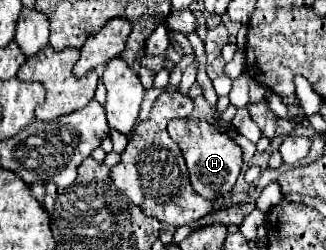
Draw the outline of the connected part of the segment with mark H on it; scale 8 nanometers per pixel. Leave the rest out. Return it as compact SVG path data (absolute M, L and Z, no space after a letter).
M193 117L171 121L167 131L169 131L169 137L179 145L179 149L185 157L193 189L201 197L207 197L207 199L211 199L215 195L227 197L229 191L233 189L233 185L239 177L241 165L243 165L241 147L235 145L235 141L229 135L221 133L215 125L201 121L201 119L193 119Z

